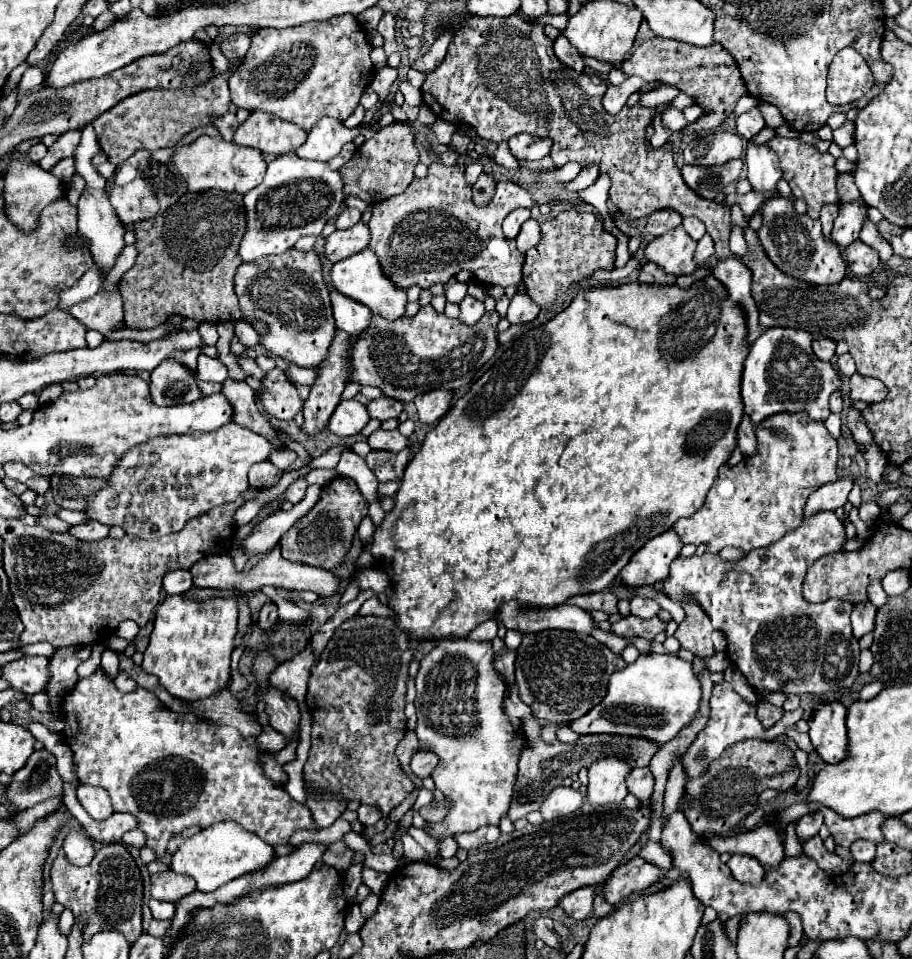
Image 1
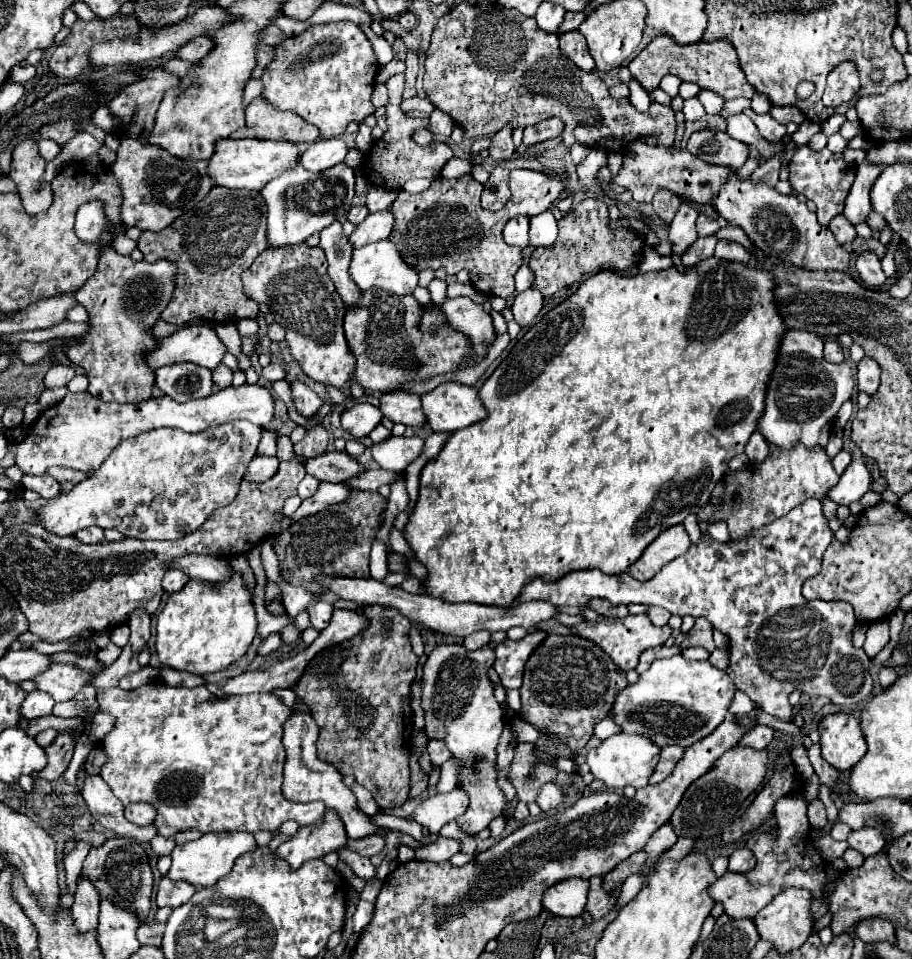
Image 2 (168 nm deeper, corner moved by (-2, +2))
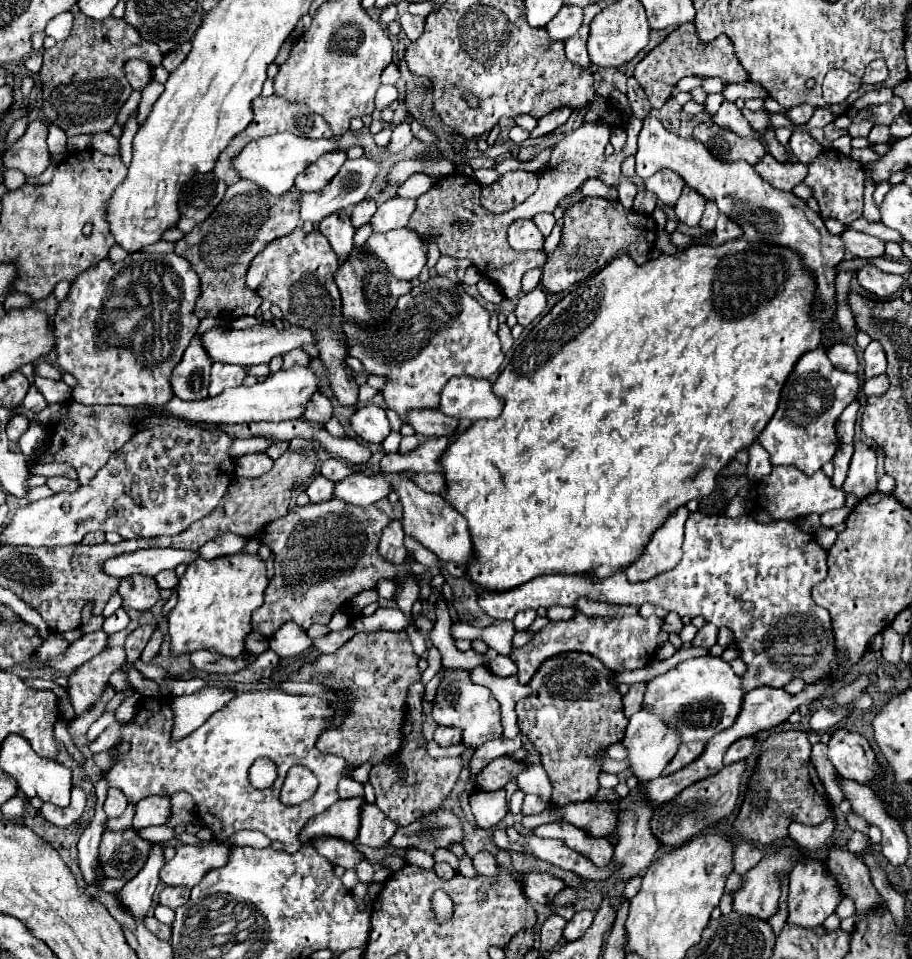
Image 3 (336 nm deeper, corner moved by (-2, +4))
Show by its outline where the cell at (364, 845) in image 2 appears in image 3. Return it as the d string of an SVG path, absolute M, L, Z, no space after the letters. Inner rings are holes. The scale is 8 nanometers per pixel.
M437 811L413 821L407 827L399 827L385 847L419 847L433 853L437 847L447 847L451 841L463 841L459 819L449 811Z

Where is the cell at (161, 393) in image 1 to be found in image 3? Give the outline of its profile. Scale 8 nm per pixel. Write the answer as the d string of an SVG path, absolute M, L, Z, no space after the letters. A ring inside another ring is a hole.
M195 335L195 339L183 353L183 359L173 369L171 375L173 395L189 401L205 399L209 387L209 371L211 371L211 359L205 355L205 349L201 347L201 341Z

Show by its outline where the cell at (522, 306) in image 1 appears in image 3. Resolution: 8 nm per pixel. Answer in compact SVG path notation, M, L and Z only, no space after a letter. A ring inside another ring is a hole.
M537 287L531 293L525 293L515 307L515 315L517 315L517 323L519 325L529 325L535 317L539 317L545 309L545 293Z

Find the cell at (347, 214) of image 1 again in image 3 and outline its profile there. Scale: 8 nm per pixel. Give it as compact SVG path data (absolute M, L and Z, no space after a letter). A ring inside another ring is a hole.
M363 199L361 203L357 203L353 207L353 211L351 211L351 223L353 223L353 227L357 229L357 227L369 223L369 219L373 217L375 211L377 211L377 205L375 205L373 199Z

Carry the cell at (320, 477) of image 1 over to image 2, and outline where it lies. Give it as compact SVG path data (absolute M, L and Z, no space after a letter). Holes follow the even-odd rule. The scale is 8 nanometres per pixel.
M375 469L375 471L367 471L355 479L349 479L346 481L347 485L355 485L357 489L361 491L377 491L381 485L389 485L391 481L397 481L397 479L405 479L405 475L399 475L399 473L389 473L389 471L383 471L383 469Z

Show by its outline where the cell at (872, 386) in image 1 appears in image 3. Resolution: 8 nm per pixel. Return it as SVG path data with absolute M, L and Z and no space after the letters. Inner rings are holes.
M871 341L867 345L867 349L863 353L863 359L865 359L865 379L871 379L871 377L877 377L877 375L885 373L885 367L887 367L885 351L877 341Z

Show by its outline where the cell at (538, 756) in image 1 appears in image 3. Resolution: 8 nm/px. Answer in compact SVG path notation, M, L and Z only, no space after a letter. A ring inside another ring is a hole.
M497 757L493 759L479 775L477 775L477 787L483 791L497 791L503 789L509 781L517 779L521 771L525 771L525 761L515 761L513 757Z

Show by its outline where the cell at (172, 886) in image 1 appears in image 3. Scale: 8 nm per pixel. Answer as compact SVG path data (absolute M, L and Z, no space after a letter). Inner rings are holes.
M165 887L159 893L159 905L165 905L169 909L177 909L179 905L187 903L189 899L189 887Z

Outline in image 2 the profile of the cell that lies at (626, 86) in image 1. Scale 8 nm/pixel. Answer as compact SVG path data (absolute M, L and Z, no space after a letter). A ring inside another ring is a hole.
M667 75L667 77L661 79L661 89L663 89L665 93L669 93L671 97L677 97L677 95L679 95L679 85L681 85L681 83L683 83L683 81L681 81L679 77Z

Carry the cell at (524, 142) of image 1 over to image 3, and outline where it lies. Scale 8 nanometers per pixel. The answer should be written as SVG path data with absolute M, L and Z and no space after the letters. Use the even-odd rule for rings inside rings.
M561 107L561 109L551 111L549 115L545 115L545 117L541 117L537 121L537 127L531 131L531 137L541 137L541 135L551 133L553 129L561 127L569 119L569 115L571 115L571 109L567 109L567 107Z

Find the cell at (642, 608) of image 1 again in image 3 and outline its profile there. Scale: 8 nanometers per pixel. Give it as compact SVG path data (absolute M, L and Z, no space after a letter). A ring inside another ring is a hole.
M667 613L667 617L663 619L663 625L661 625L661 629L665 633L673 633L673 631L679 633L681 627L683 627L683 623L681 623L681 617L677 613Z

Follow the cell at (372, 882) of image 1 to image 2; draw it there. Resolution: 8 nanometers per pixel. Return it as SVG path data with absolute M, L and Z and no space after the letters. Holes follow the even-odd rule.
M341 847L341 849L337 849L337 855L339 855L339 859L357 875L357 877L361 877L361 879L371 879L371 877L375 877L375 867L371 865L371 861L367 859L367 857L363 857L363 855L359 855L357 851L351 851L349 847Z

